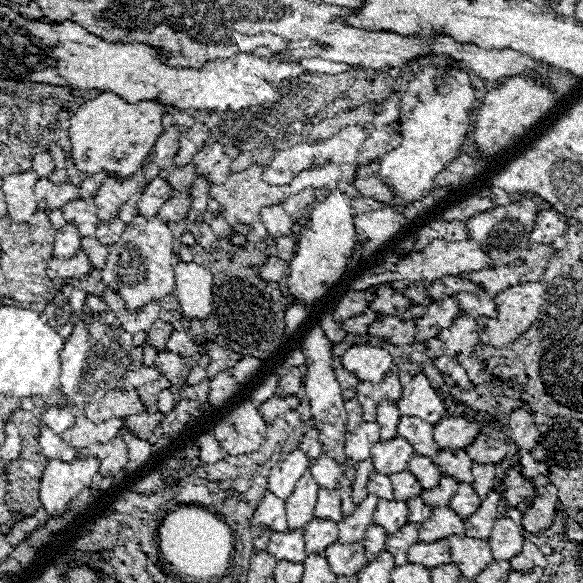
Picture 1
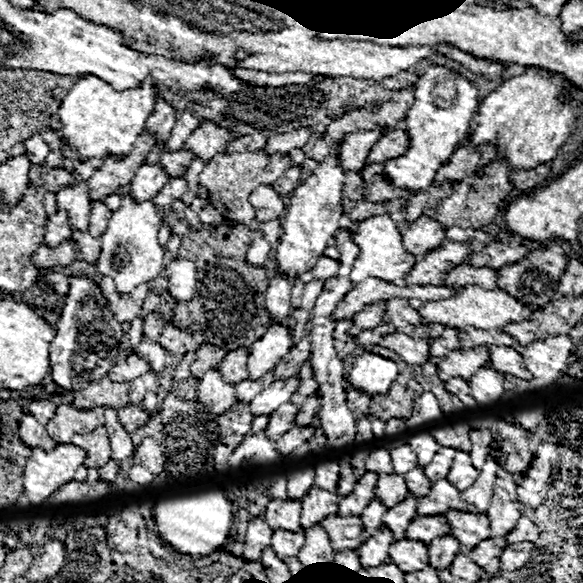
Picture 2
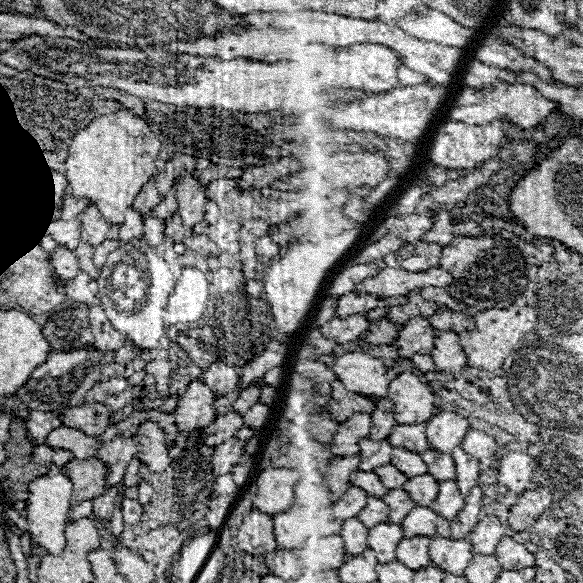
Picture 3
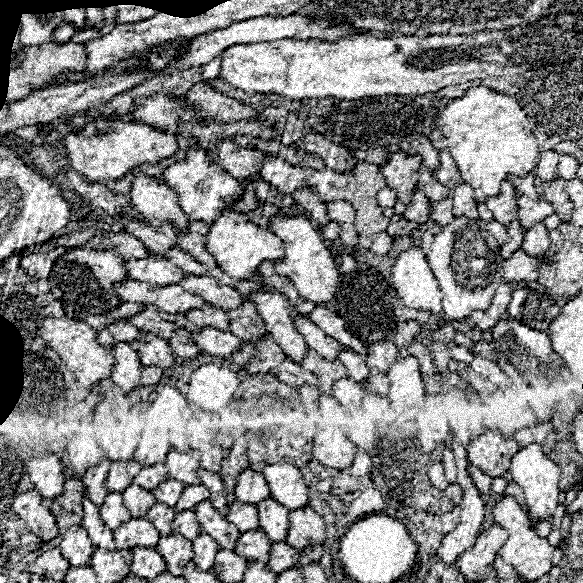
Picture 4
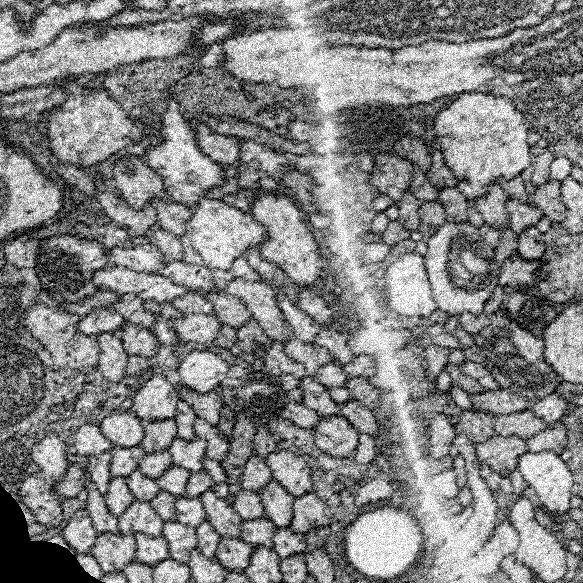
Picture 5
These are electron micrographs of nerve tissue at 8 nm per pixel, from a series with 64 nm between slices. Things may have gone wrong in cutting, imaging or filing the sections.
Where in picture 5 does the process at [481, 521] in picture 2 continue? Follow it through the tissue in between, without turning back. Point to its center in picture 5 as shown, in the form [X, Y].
[113, 552]

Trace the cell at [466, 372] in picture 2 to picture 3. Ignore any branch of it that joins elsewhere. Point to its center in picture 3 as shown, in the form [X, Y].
[418, 337]

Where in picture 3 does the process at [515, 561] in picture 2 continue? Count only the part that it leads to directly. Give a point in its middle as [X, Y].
[508, 581]

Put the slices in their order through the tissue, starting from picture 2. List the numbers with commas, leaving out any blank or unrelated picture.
2, 1, 5, 4, 3

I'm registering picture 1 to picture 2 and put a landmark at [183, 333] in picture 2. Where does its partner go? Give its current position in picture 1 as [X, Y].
[199, 334]

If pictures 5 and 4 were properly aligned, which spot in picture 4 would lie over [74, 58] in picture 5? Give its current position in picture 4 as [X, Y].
[86, 66]

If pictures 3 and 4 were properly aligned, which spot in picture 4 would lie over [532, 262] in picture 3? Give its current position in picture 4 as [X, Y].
[46, 277]

